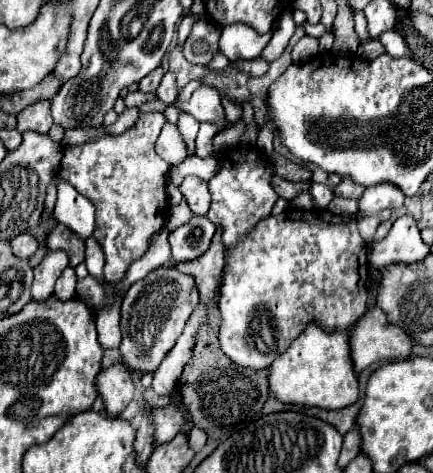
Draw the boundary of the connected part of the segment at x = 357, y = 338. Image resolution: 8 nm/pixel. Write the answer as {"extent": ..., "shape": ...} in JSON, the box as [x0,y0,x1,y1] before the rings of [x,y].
{"extent":[348,307,414,373],"shape":[[[378,307],[366,309],[366,313],[356,319],[356,323],[354,323],[352,331],[350,331],[348,343],[350,343],[350,355],[352,355],[352,363],[354,363],[356,373],[360,373],[362,369],[366,369],[368,365],[372,365],[376,361],[406,359],[410,355],[410,351],[412,351],[412,345],[414,345],[414,341],[398,325],[388,323],[384,311],[378,309]]]}

